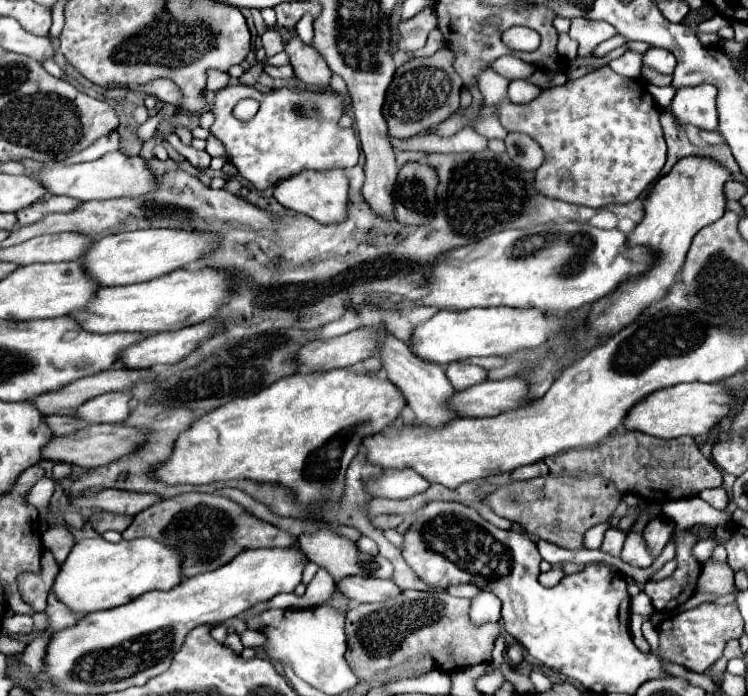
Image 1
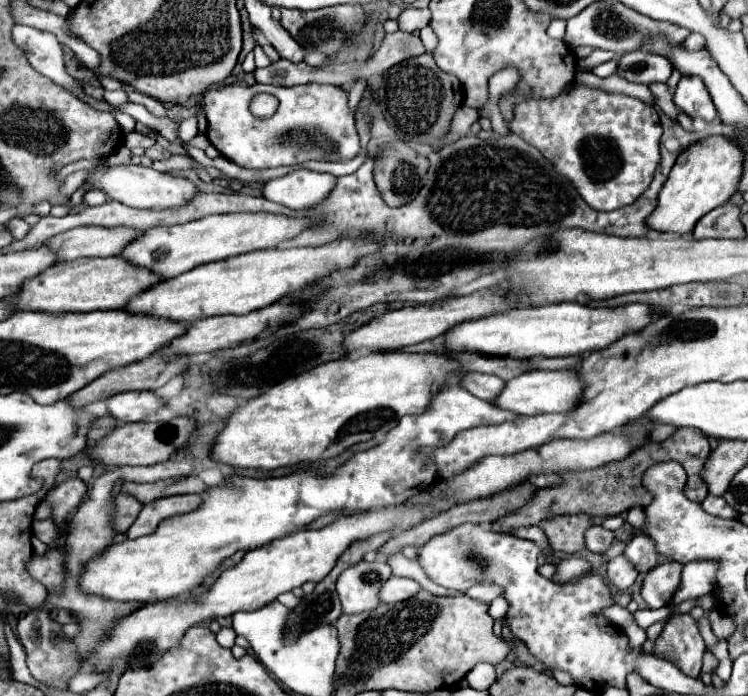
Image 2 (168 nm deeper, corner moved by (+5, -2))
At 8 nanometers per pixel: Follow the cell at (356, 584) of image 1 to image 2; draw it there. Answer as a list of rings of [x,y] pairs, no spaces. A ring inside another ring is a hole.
[[[389,577],[379,591],[379,599],[381,603],[399,603],[405,601],[407,597],[413,597],[421,587],[411,581],[411,579],[403,579],[403,577]]]

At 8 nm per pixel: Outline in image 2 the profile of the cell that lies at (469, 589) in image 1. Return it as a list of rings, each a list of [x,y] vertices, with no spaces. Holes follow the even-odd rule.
[[[473,585],[465,595],[479,603],[491,603],[495,597],[501,595],[501,591],[497,585]]]

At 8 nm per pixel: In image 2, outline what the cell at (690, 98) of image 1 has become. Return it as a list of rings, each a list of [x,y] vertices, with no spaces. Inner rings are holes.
[[[683,76],[677,84],[673,103],[677,111],[689,115],[689,117],[701,117],[705,121],[713,121],[717,117],[717,111],[713,107],[713,101],[703,85],[703,81],[697,76]]]

